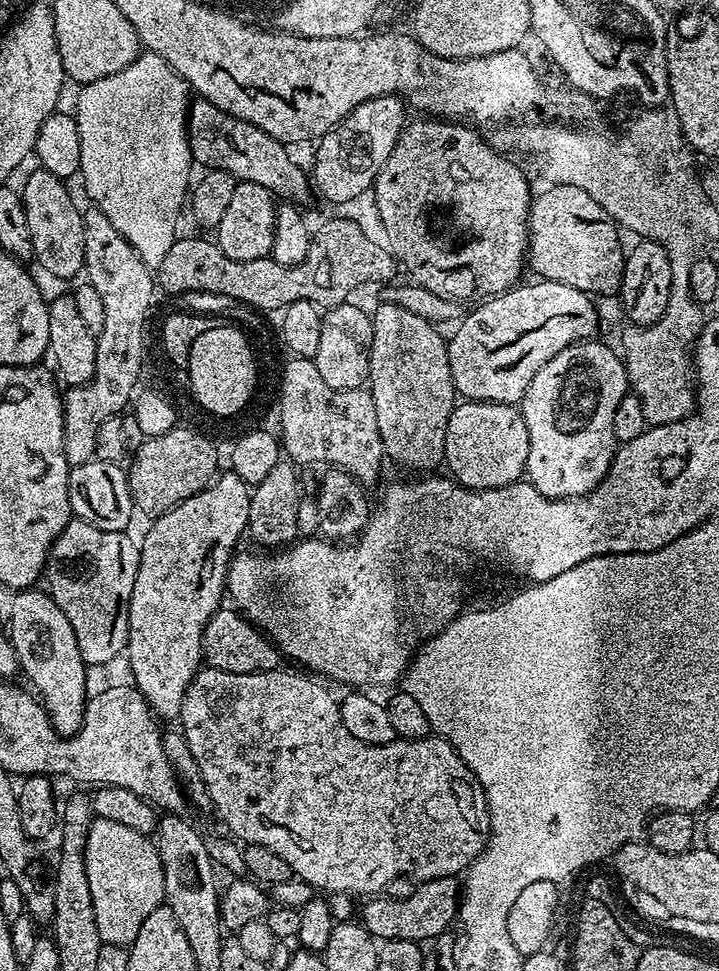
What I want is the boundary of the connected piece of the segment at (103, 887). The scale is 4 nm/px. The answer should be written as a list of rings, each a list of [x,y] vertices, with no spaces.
[[[96,818],[90,826],[84,854],[94,918],[103,943],[131,945],[138,930],[142,930],[142,922],[165,903],[157,845],[149,837],[130,830],[130,826]]]

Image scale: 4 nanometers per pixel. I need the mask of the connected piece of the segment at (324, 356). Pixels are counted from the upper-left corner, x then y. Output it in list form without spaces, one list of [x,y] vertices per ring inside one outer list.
[[[352,303],[338,304],[335,308],[327,309],[322,316],[322,338],[318,341],[314,359],[322,382],[334,390],[363,388],[368,382],[370,350],[374,338],[372,317]]]

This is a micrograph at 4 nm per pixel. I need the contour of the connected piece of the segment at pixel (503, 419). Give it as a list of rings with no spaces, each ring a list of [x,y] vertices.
[[[464,400],[457,403],[450,414],[444,464],[449,468],[451,479],[464,488],[501,488],[517,483],[525,475],[529,454],[530,434],[517,405]]]

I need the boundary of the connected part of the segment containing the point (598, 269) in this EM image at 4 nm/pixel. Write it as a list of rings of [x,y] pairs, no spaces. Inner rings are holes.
[[[569,184],[549,185],[548,189],[533,197],[531,214],[528,217],[528,254],[526,257],[529,269],[539,279],[561,282],[572,286],[591,296],[615,297],[621,288],[624,277],[625,249],[620,246],[620,228],[610,216],[586,190]]]

